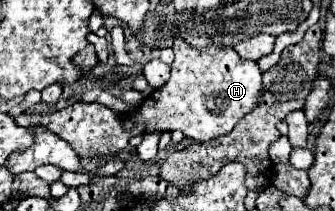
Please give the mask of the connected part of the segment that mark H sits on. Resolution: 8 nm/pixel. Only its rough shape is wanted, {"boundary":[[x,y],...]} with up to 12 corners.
{"boundary":[[174,38],[170,80],[132,114],[76,102],[22,114],[76,154],[132,136],[230,134],[260,104],[262,74],[234,48]]}

